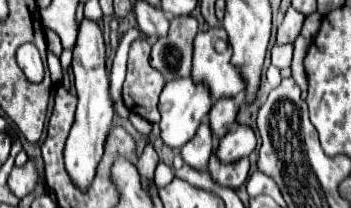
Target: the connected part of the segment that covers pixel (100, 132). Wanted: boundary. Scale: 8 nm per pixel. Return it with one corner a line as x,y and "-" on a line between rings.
89,19
81,21
77,45
73,49
71,69
73,69
73,77
75,77
79,105
77,105
75,123
71,127
63,155
65,155
67,173
71,175
73,183
81,191
85,191
95,177
97,163
103,157
103,143
105,143
105,137
111,129
111,119
113,119
113,99
109,93
109,71
105,65
105,43
103,43
103,35
101,35
99,25
89,21

